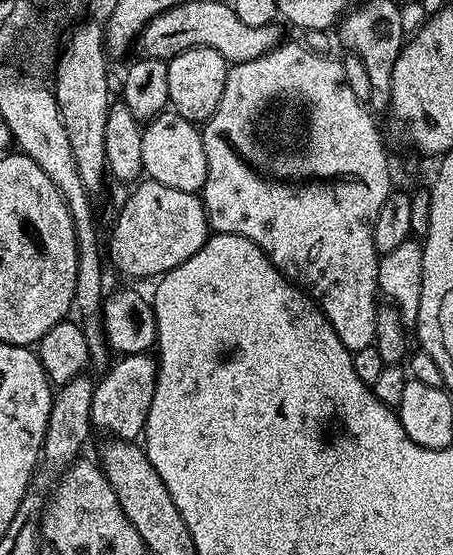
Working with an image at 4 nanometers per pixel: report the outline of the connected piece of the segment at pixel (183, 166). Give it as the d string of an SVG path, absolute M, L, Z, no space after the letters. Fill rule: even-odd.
M171 109L153 117L142 128L142 160L144 174L165 187L188 193L200 192L206 183L207 159L200 128Z

